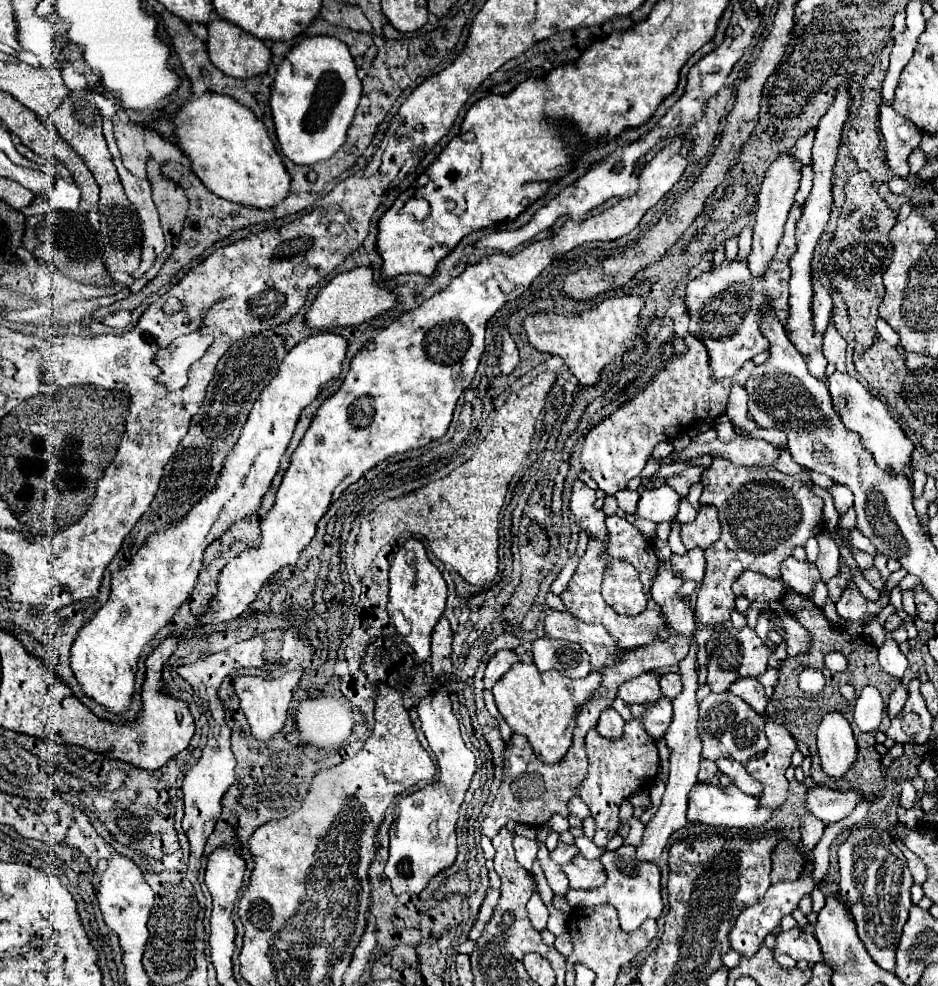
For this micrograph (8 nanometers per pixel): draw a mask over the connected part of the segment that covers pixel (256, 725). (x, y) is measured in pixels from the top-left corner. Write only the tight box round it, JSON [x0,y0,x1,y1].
[234,670,302,742]

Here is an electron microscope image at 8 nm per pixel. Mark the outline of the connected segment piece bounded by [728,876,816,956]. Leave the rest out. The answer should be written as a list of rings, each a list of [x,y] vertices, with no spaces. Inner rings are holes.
[[[812,876],[808,878],[800,878],[800,880],[794,880],[794,882],[776,882],[768,888],[768,892],[752,906],[748,906],[738,918],[736,918],[736,924],[732,928],[732,932],[728,934],[728,940],[730,940],[730,948],[740,952],[740,954],[746,954],[746,956],[754,956],[756,950],[760,948],[760,944],[764,942],[764,938],[774,932],[774,928],[780,926],[780,920],[782,916],[790,914],[794,908],[798,908],[798,902],[804,894],[810,894],[812,890],[816,888]]]

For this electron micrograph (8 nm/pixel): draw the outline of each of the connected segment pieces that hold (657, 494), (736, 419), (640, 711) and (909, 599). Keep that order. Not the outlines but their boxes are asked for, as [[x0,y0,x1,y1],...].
[[638,486,682,522],[726,384,750,428],[631,698,672,740],[902,589,916,617]]

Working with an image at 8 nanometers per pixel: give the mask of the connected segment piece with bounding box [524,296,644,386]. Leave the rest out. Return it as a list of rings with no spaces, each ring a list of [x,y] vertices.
[[[614,296],[600,302],[596,308],[582,312],[578,316],[558,316],[558,314],[534,314],[524,320],[530,344],[548,354],[560,356],[568,368],[574,372],[580,384],[592,386],[602,378],[602,372],[624,352],[632,350],[638,338],[640,312],[644,308],[644,298],[640,296]]]

